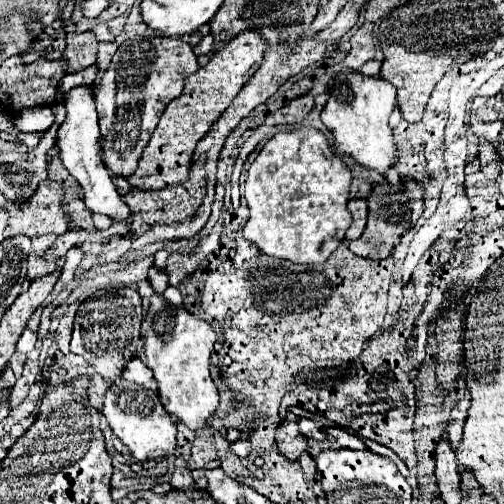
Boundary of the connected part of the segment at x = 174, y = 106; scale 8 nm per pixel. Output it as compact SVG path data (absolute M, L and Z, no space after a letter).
M243 31L235 35L223 49L213 53L211 61L195 75L191 75L191 79L187 79L183 95L173 99L163 111L163 117L139 159L137 171L129 177L129 183L135 189L163 189L171 185L181 185L189 179L197 143L205 137L217 117L231 105L241 87L259 69L265 49L267 41L263 39L261 31Z

